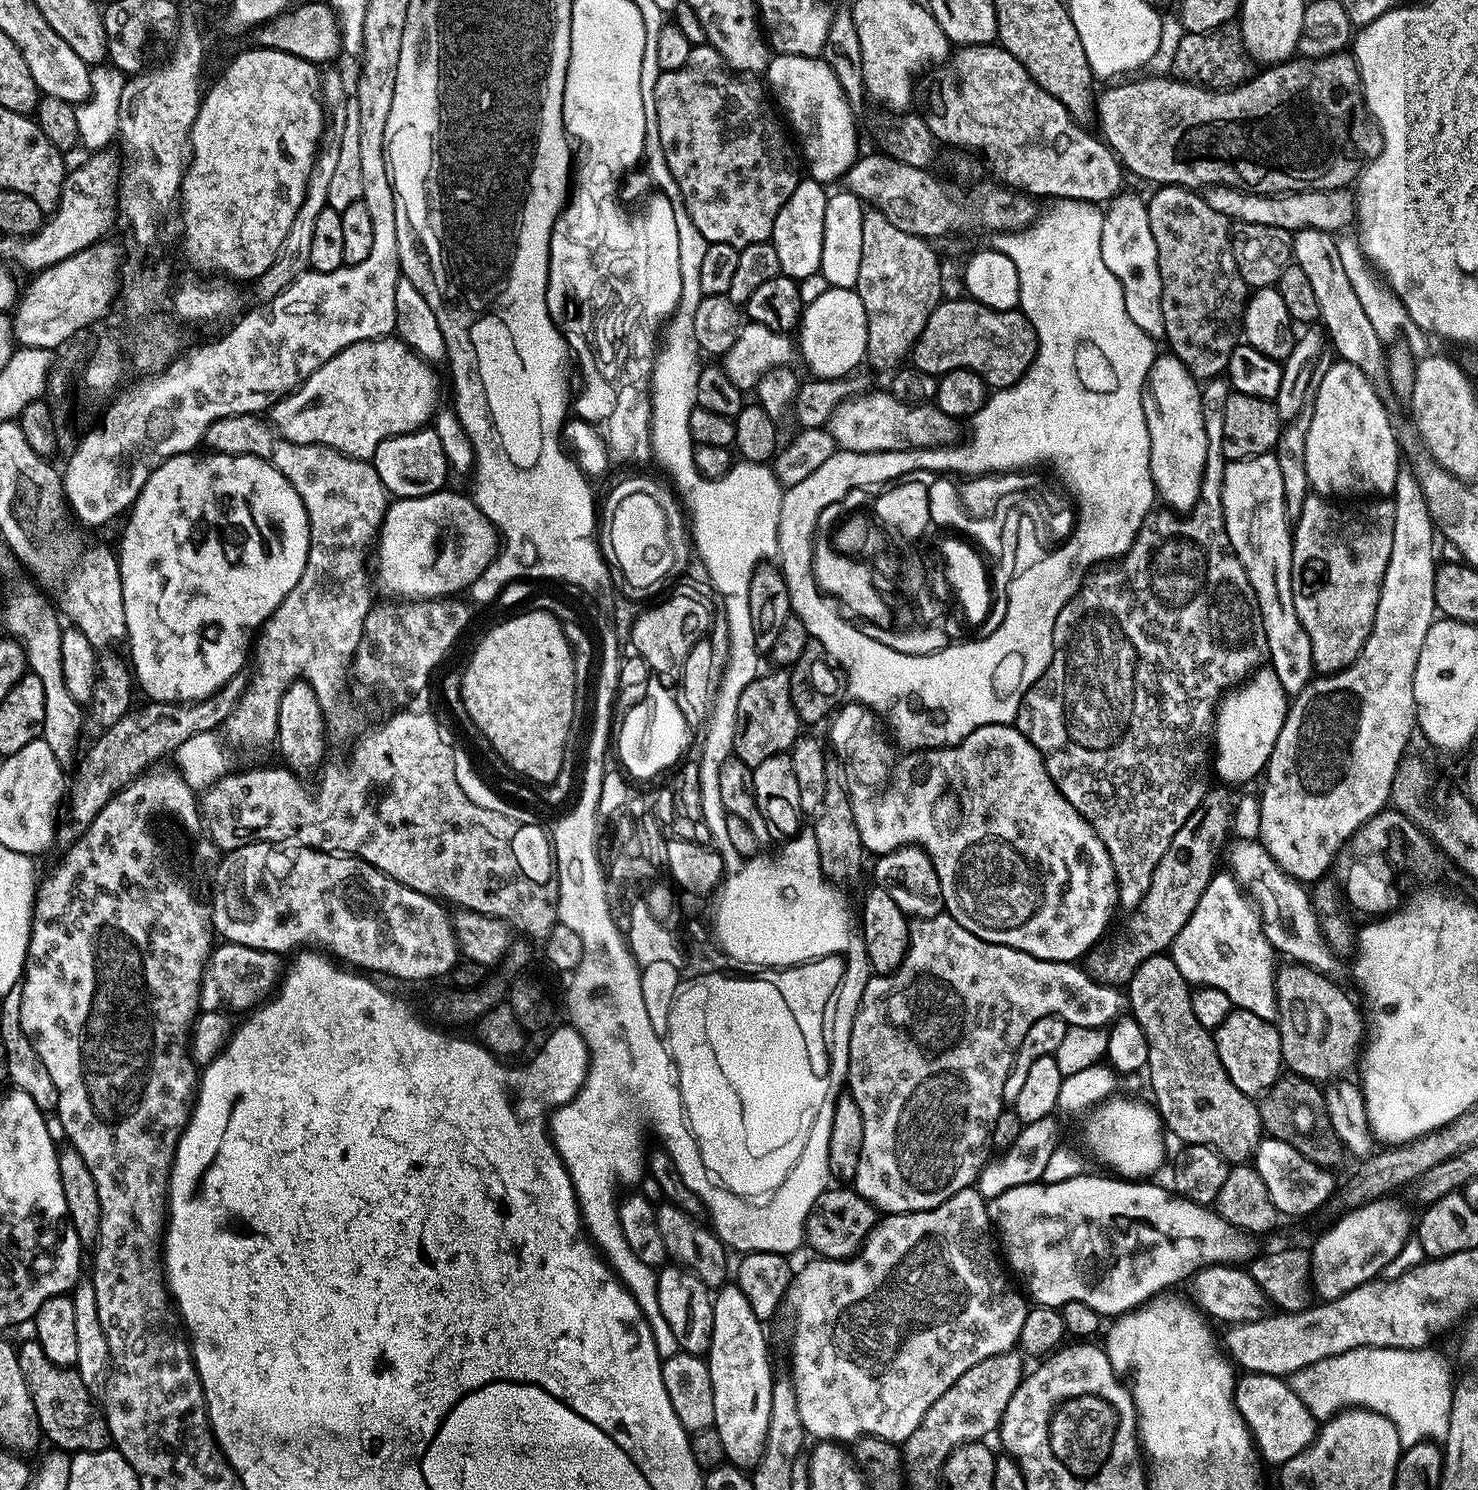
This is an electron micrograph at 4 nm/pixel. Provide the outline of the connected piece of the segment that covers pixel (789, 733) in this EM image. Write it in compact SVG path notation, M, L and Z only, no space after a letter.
M784 670L765 671L756 676L746 690L742 690L742 698L738 698L738 722L734 730L735 759L746 762L754 769L766 758L783 756L791 749L798 736L801 735L802 725L794 710L794 702L790 698L790 678Z

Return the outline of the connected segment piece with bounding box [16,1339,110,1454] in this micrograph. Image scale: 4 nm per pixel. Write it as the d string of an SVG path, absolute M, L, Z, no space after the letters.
M26 1340L16 1348L18 1366L22 1366L22 1374L26 1378L26 1386L30 1390L30 1398L34 1402L34 1410L38 1414L40 1431L50 1445L69 1454L77 1452L97 1452L109 1447L108 1421L94 1398L87 1392L82 1378L75 1370L59 1368L44 1356L38 1341Z

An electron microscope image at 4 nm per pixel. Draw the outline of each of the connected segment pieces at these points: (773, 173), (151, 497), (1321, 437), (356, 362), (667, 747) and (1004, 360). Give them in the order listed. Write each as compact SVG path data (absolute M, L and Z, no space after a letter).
M705 42L690 50L686 66L661 72L654 86L658 138L662 138L666 166L670 166L672 183L682 194L690 222L694 222L698 234L709 244L729 244L741 249L763 240L771 241L774 218L778 218L778 210L786 206L786 198L794 194L802 179L797 145L788 141L785 125L782 120L780 125L764 97L765 85L756 80L759 79L741 78L730 70L718 50Z
M208 450L205 451L205 456L200 456L201 454L197 454L196 452L183 452L166 462L162 462L162 466L158 466L158 470L154 470L154 474L150 474L150 478L146 478L146 486L142 486L138 498L132 503L128 516L130 520L124 530L124 537L120 540L118 559L120 561L120 577L122 578L122 602L126 610L126 645L128 644L129 650L132 651L130 664L134 669L135 683L138 685L139 691L141 688L148 695L147 699L152 702L178 704L193 700L205 700L207 696L213 696L223 684L230 682L230 678L234 678L234 674L238 674L245 667L244 659L247 656L249 659L250 649L254 644L254 637L264 627L264 623L272 617L274 610L278 610L278 606L284 601L286 594L290 594L290 590L294 590L294 586L298 586L298 578L302 578L302 570L306 570L306 558L308 557L308 515L302 506L302 498L298 494L298 490L294 490L294 486L272 464L271 459L264 457L263 460L260 456L231 456L230 452L228 450L222 452Z
M1337 359L1332 363L1318 389L1314 418L1311 419L1310 430L1306 434L1305 470L1309 489L1318 496L1388 498L1395 493L1396 479L1402 470L1402 453L1396 443L1392 423L1372 383L1362 374L1362 370L1358 370L1358 366L1345 360Z
M395 335L380 340L359 340L354 346L346 346L330 362L326 362L310 378L306 378L296 391L277 400L270 409L276 436L291 444L321 444L338 450L354 460L371 461L374 450L386 438L401 436L423 428L433 419L436 404L436 380L433 368L427 361L407 348Z
M660 684L649 692L649 699L632 716L628 716L628 724L624 726L624 736L621 736L621 752L624 752L624 763L638 779L648 779L659 776L664 770L681 761L681 756L690 740L688 738L689 719L684 714L683 707L668 700L671 689L660 689Z
M945 299L933 310L922 334L912 347L910 353L911 367L925 371L926 374L937 378L948 371L965 368L968 371L973 371L976 375L980 375L987 387L992 390L1008 390L1019 385L1020 379L1026 374L1026 370L1036 357L1036 331L1032 329L1032 324L1019 310L999 312L978 303L974 299L963 299Z

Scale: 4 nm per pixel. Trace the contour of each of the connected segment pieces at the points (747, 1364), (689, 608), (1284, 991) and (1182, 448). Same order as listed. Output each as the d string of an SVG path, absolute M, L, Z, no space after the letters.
M732 1282L725 1283L715 1293L712 1309L714 1326L706 1359L710 1370L710 1386L714 1386L714 1427L718 1438L722 1438L725 1461L741 1470L751 1470L762 1458L770 1426L770 1390L774 1371L772 1372L772 1364L768 1361L768 1340L764 1337L765 1325L756 1317L754 1310L750 1310L746 1294L742 1294L742 1290Z
M676 594L637 618L630 634L631 649L647 662L651 671L659 675L672 674L684 666L692 648L709 633L711 621L711 609L700 599Z
M1288 962L1285 965L1276 973L1283 1067L1307 1080L1335 1081L1345 1075L1343 1072L1350 1071L1356 1055L1361 1055L1366 1040L1365 1021L1364 1024L1360 1021L1355 1002L1331 981L1329 975L1307 968L1305 964Z
M1160 354L1151 370L1144 402L1146 430L1150 434L1150 474L1159 503L1176 514L1187 514L1198 502L1210 441L1204 429L1201 385L1177 356Z

